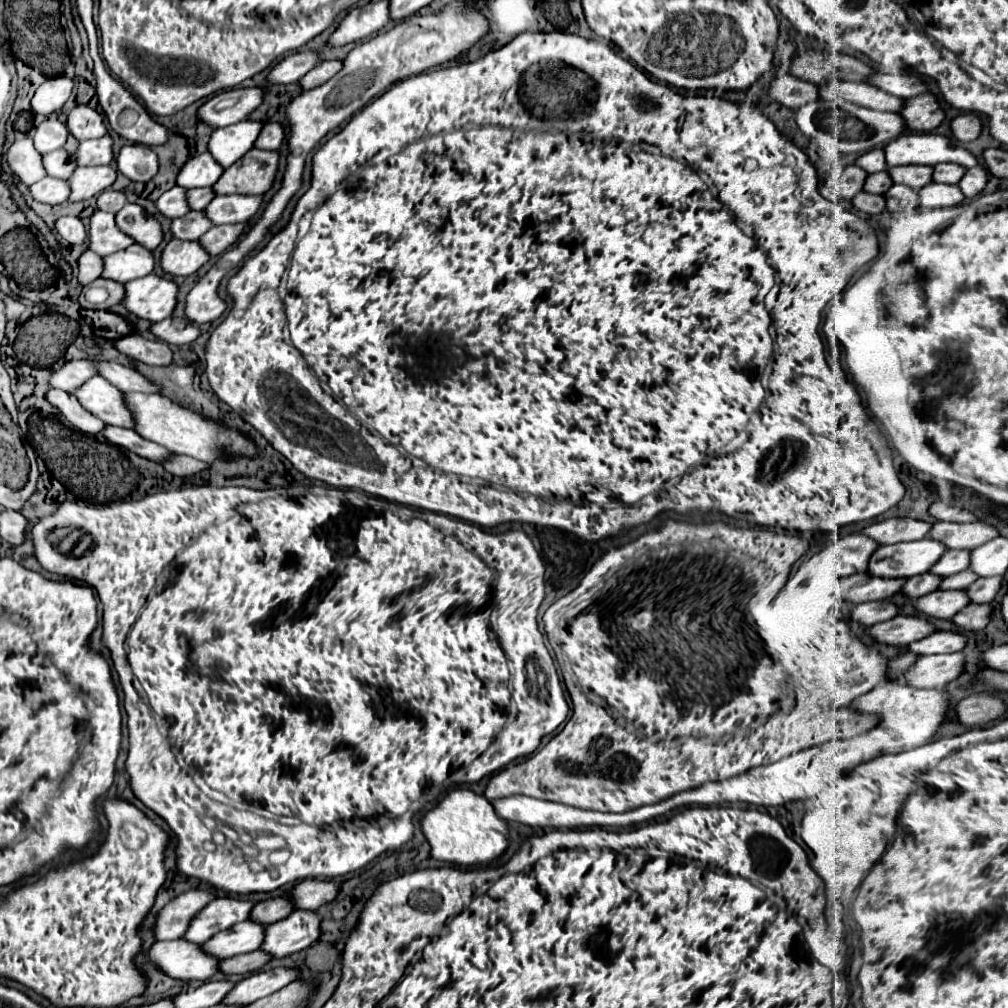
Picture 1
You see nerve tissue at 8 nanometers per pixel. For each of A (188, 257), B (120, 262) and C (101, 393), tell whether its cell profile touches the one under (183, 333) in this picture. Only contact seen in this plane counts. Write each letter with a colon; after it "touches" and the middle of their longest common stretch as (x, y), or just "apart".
A: apart
B: apart
C: apart

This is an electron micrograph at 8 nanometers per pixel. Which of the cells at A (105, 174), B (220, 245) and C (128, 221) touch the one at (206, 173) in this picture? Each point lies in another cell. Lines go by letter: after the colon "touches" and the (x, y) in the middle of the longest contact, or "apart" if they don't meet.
A: apart
B: apart
C: apart

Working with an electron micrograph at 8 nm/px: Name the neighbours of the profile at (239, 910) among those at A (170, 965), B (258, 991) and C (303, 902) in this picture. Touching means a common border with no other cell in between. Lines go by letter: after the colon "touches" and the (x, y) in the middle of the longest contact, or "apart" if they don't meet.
A: touches (191, 941)
B: apart
C: apart

